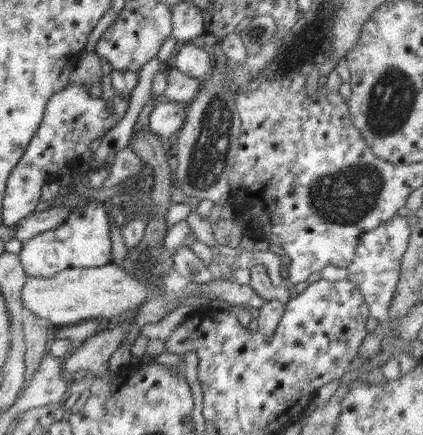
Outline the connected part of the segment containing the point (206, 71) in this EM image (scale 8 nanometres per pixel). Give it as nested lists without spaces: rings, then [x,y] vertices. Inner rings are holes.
[[[192,42],[179,44],[176,53],[176,69],[183,74],[200,81],[206,80],[213,69],[213,58],[208,51]]]

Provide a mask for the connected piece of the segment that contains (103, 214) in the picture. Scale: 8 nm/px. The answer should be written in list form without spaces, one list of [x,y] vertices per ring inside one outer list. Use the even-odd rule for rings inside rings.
[[[89,200],[80,212],[75,210],[58,227],[23,241],[19,258],[28,276],[52,278],[66,268],[98,268],[112,263],[110,218],[100,200]]]

